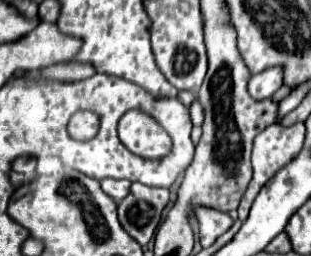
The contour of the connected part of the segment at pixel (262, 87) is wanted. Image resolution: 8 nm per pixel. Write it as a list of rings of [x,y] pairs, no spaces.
[[[270,67],[250,77],[248,91],[254,99],[266,99],[266,97],[272,97],[282,87],[282,83],[284,83],[282,67]]]

